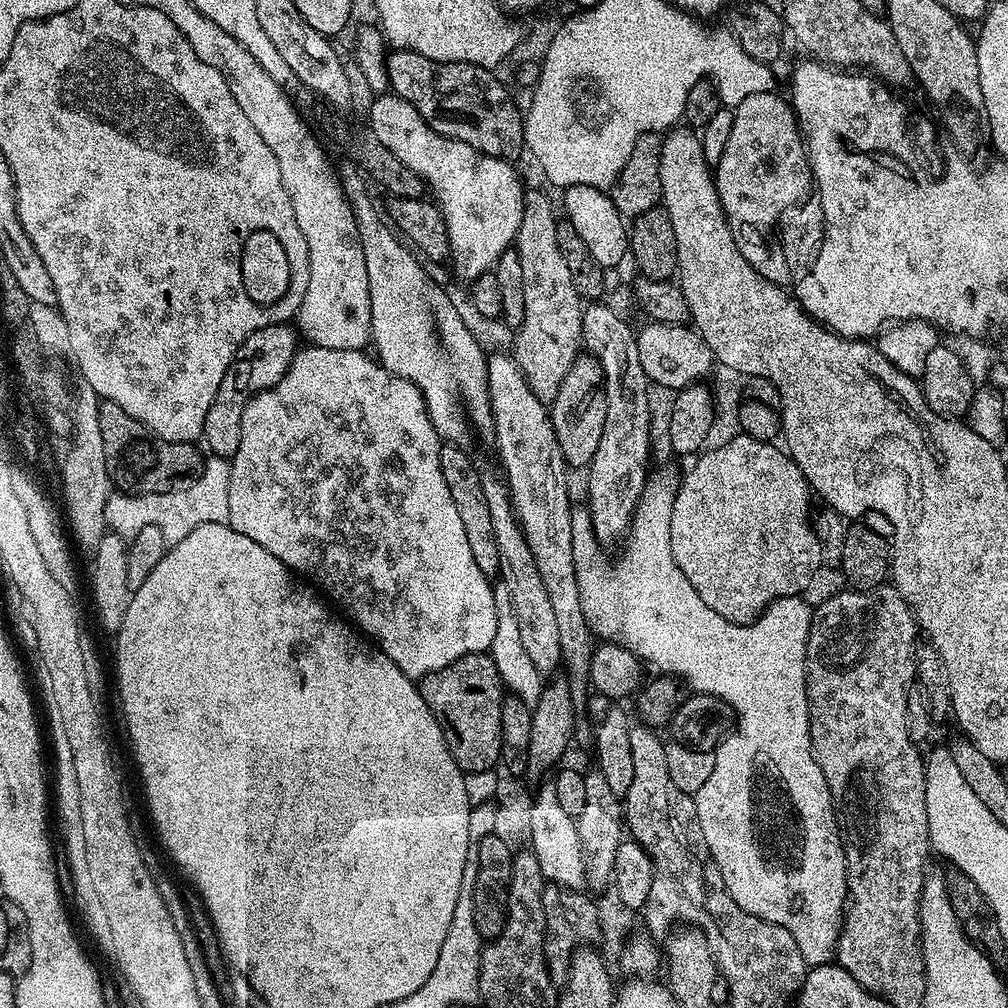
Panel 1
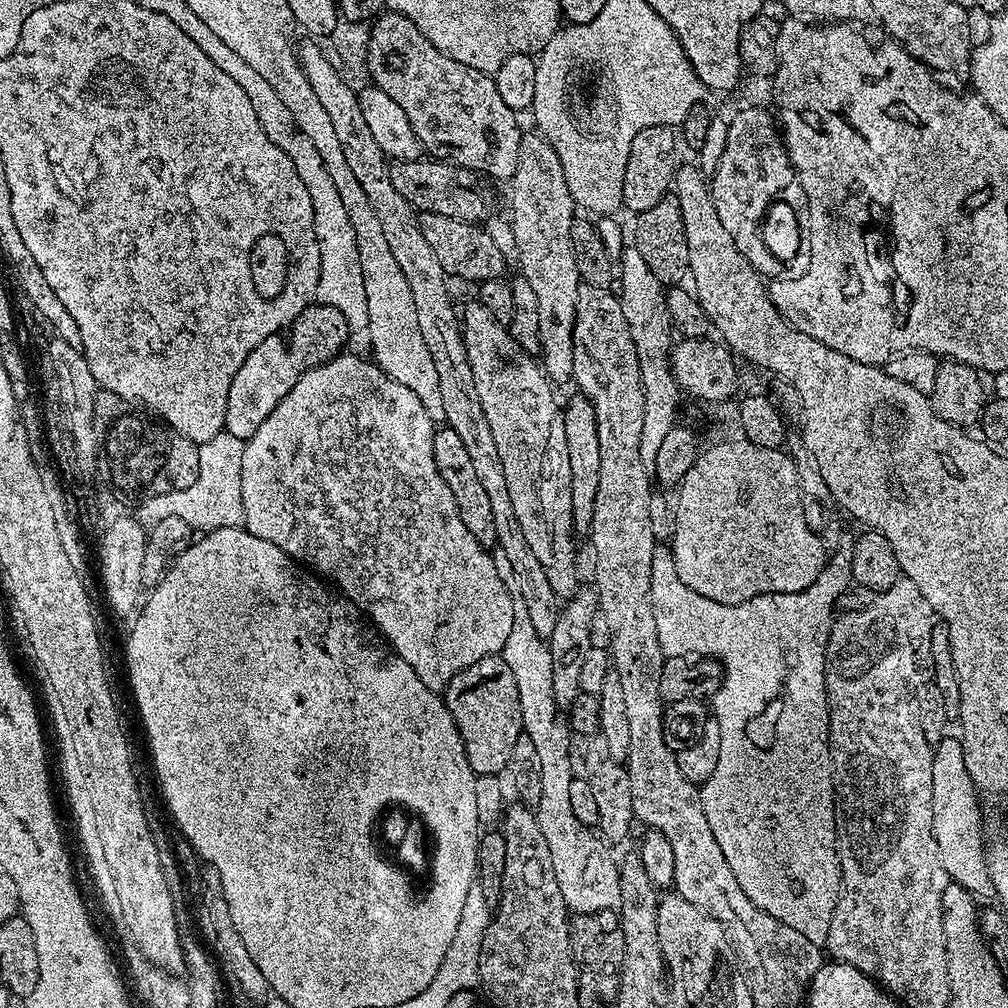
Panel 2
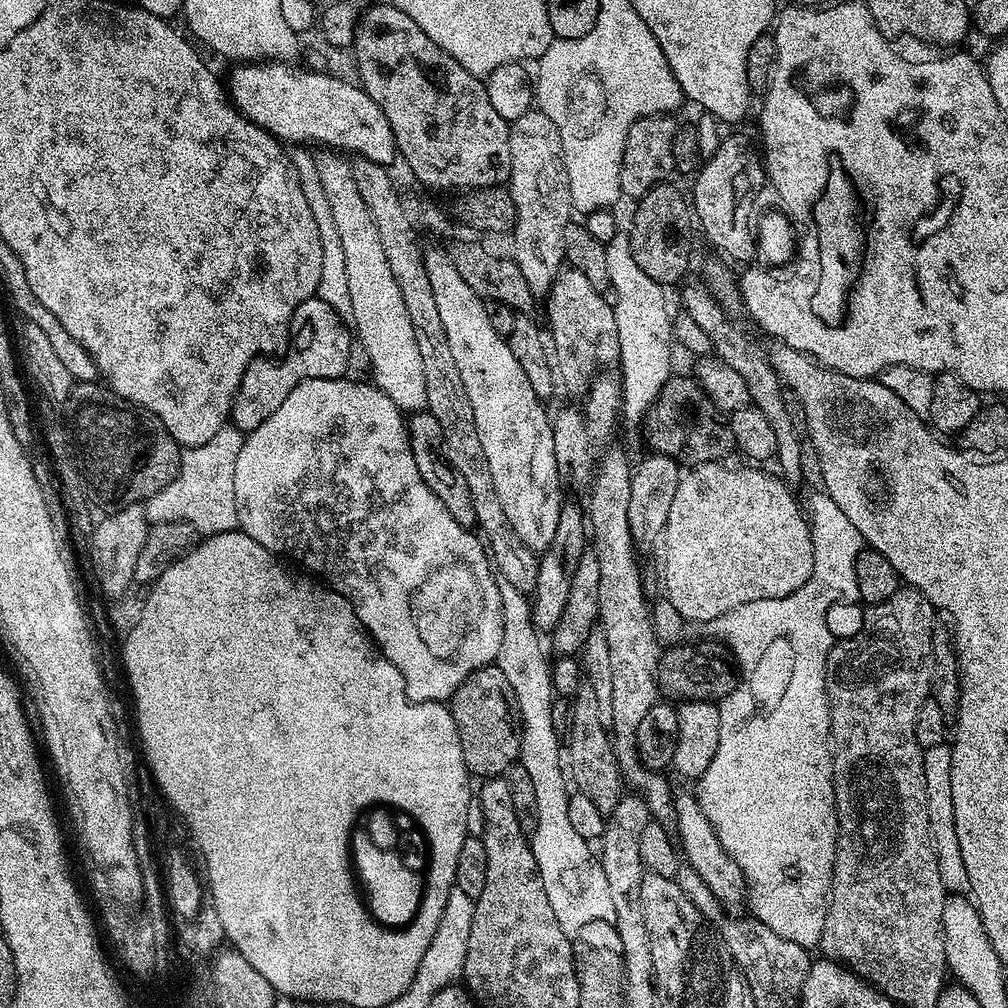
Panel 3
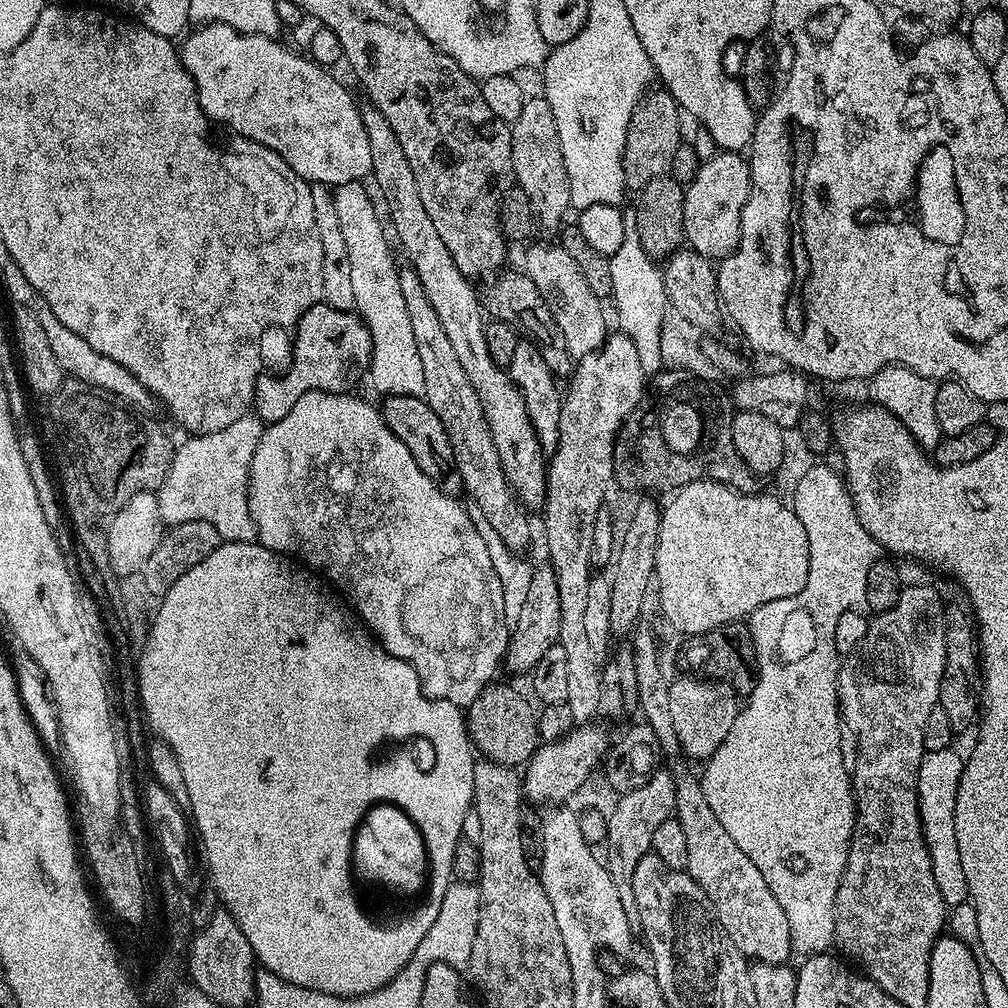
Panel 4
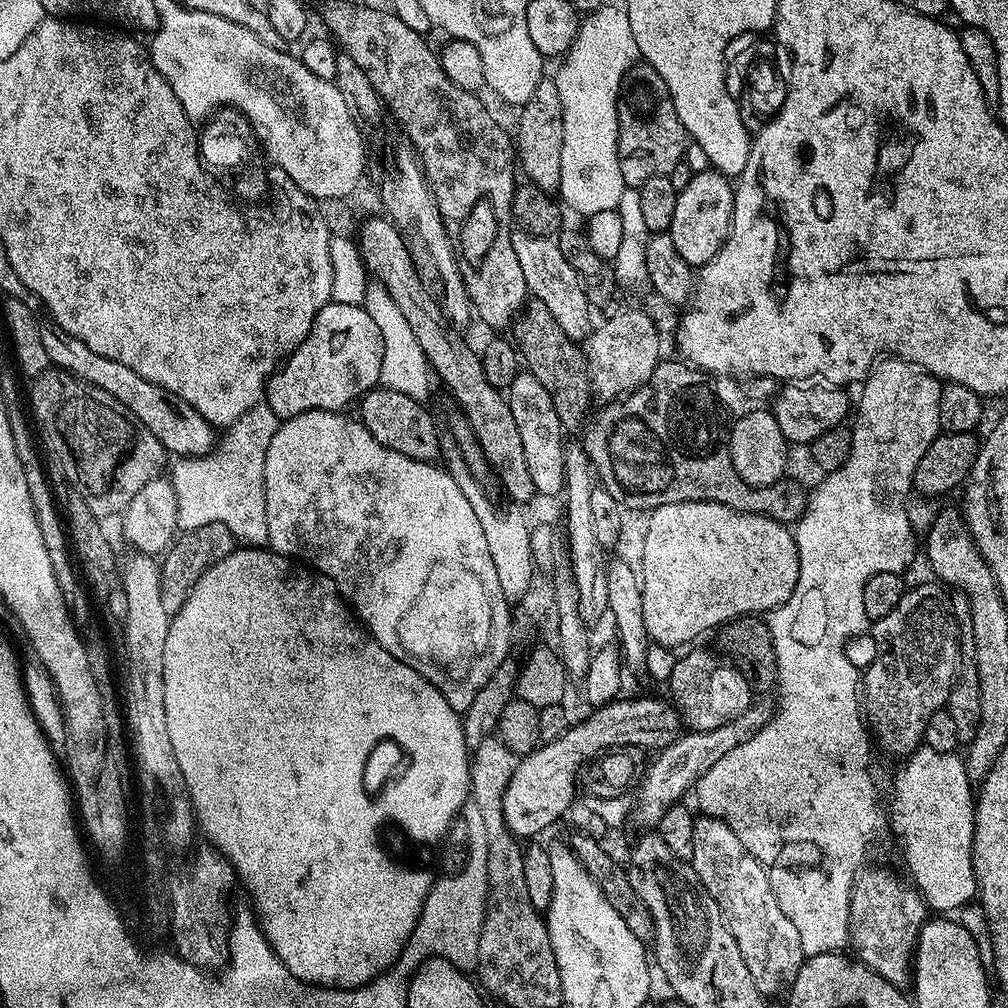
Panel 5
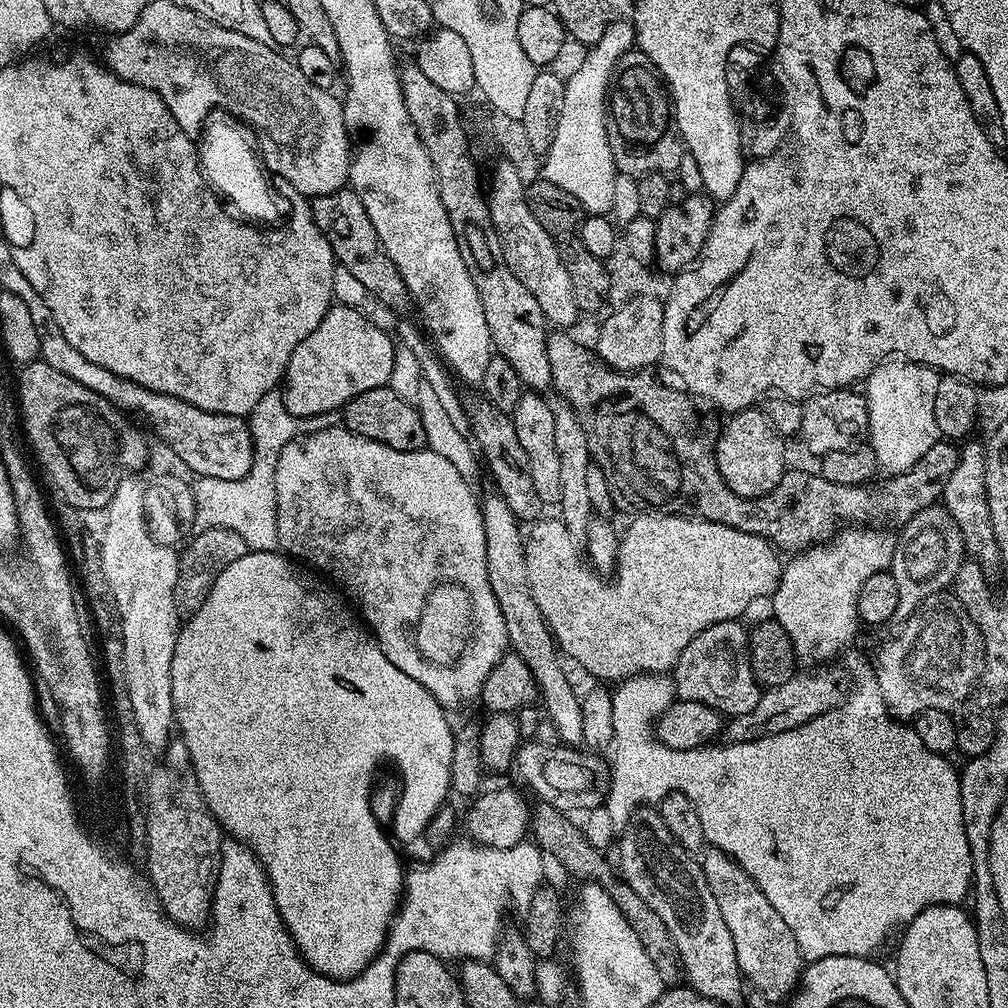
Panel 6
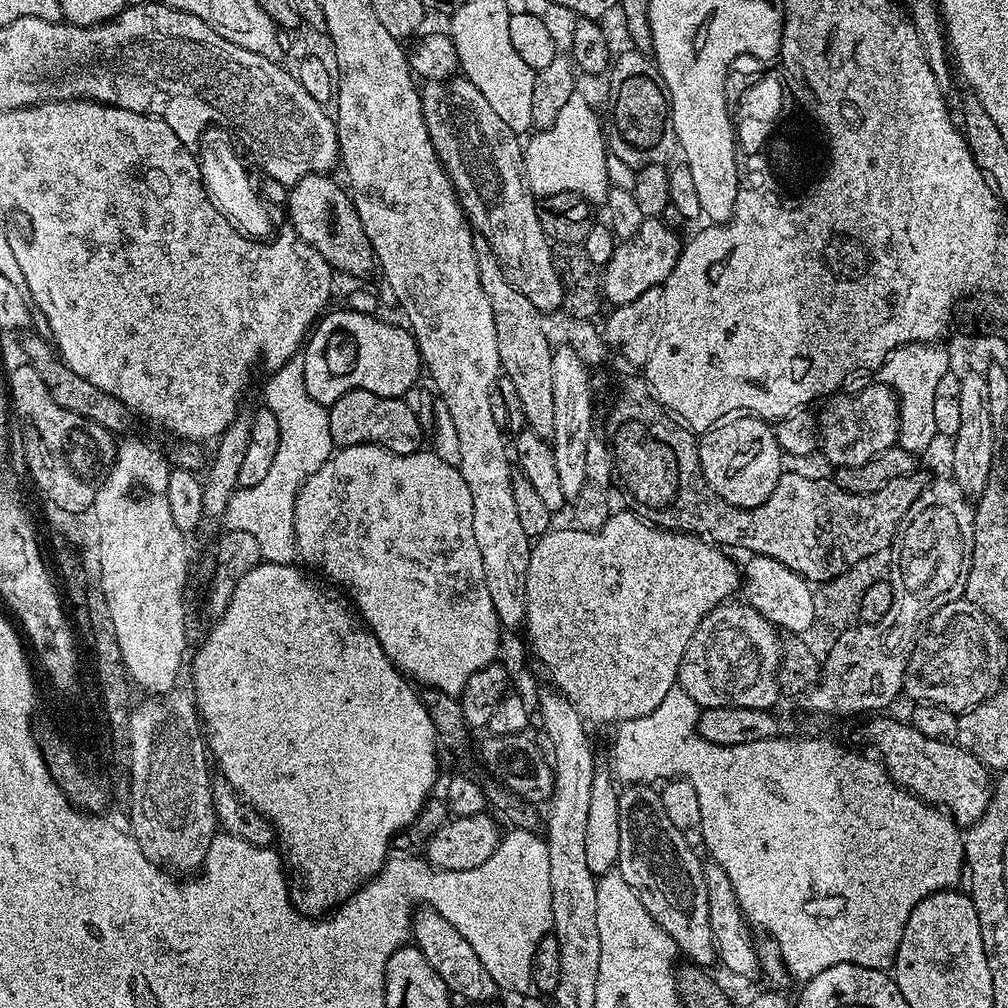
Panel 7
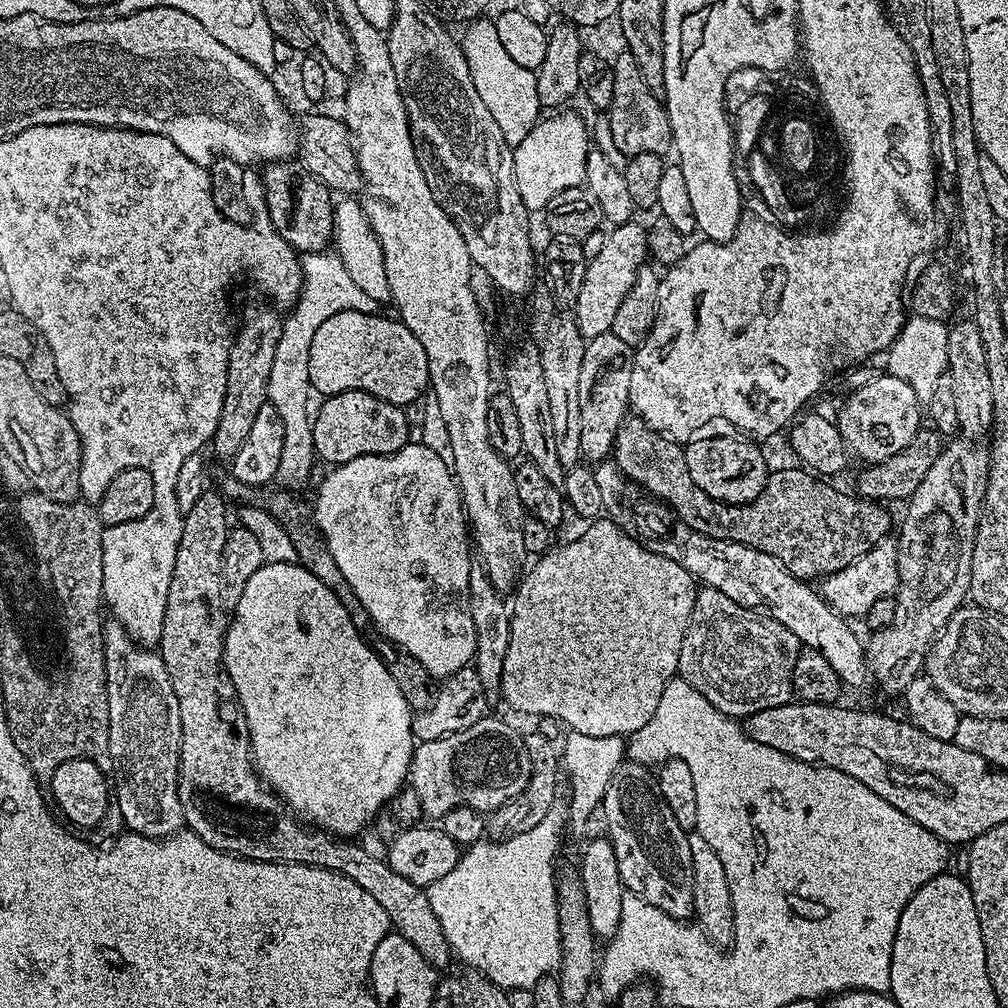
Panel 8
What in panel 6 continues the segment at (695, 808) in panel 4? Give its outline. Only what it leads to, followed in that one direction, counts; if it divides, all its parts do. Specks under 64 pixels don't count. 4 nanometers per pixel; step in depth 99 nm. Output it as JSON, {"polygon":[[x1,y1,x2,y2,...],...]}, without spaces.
{"polygon":[[707,849,701,859,701,868,706,878,706,884,710,887,710,892,718,904,726,926,729,927,731,937,734,939,735,954,738,956,741,975,755,991,762,993,769,1003,776,1004,776,1001,784,997,787,999,799,985,804,969,804,959,790,926,783,921,778,910,774,909,769,899,762,894,761,888,746,874,744,868,725,852,720,849]]}

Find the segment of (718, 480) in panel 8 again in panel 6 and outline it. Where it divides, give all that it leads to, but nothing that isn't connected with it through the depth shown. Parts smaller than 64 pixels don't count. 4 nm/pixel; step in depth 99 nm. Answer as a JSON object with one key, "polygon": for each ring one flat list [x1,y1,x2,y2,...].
{"polygon":[[759,407,744,408,741,412,733,412,727,417,728,420,721,430,720,436,715,437,714,447,716,450,716,465,730,490,734,494,754,498,764,496,784,476,786,465,784,465,785,441,772,429,772,423,768,421]]}

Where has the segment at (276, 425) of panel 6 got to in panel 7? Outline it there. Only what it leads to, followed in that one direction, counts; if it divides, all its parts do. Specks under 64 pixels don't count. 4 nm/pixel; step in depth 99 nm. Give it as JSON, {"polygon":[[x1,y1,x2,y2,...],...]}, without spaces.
{"polygon":[[300,358,287,360,285,364,271,373,272,376,264,384,263,407,269,408,278,420,278,448,274,450,274,462,270,462,270,470,266,478,258,482,258,486,249,488,237,487,224,507,223,527,227,531,242,530,258,541,261,561,269,564,292,564,297,559,296,539,294,538,294,502,298,490,312,472,317,472,328,461,334,451,330,438,330,420,325,405,314,402,310,394,306,394,304,361]]}

